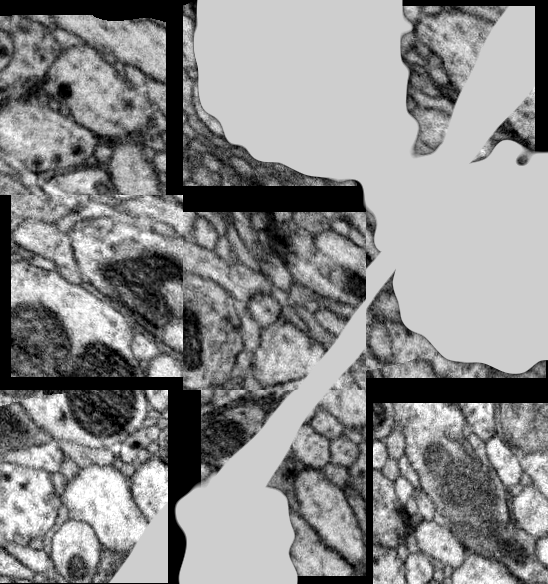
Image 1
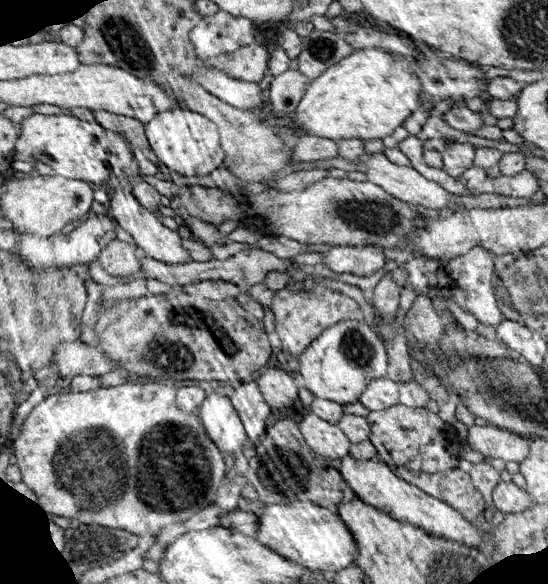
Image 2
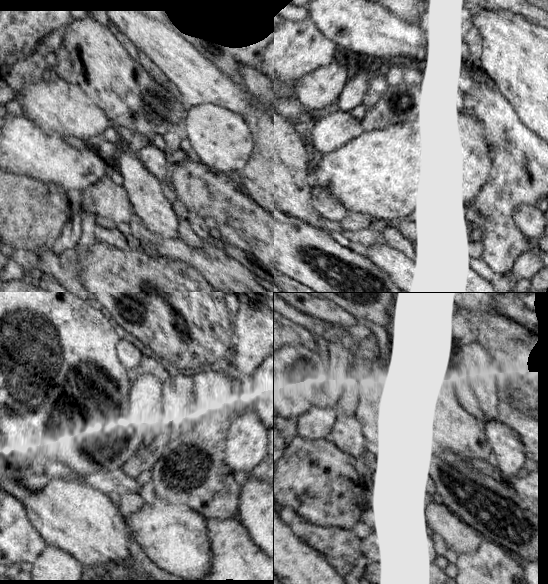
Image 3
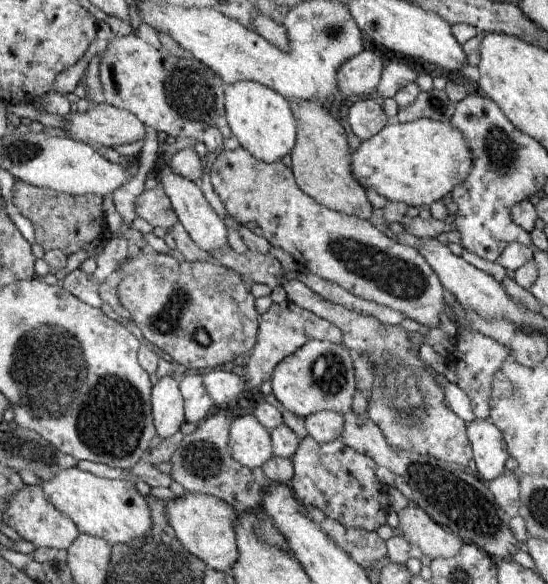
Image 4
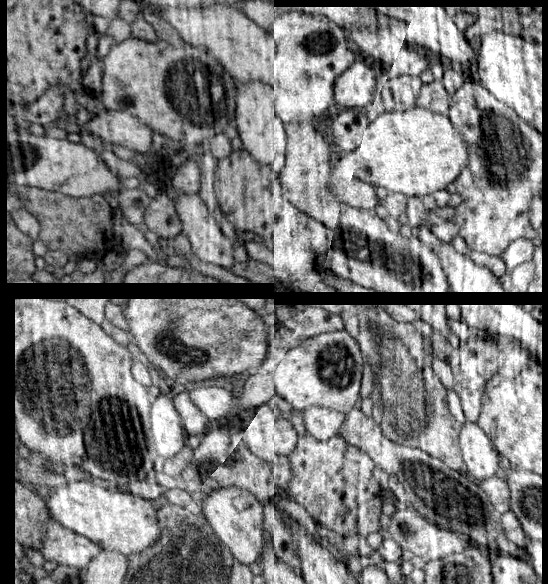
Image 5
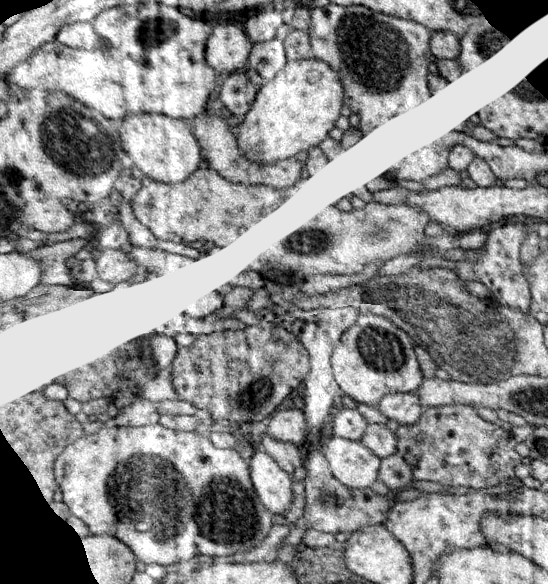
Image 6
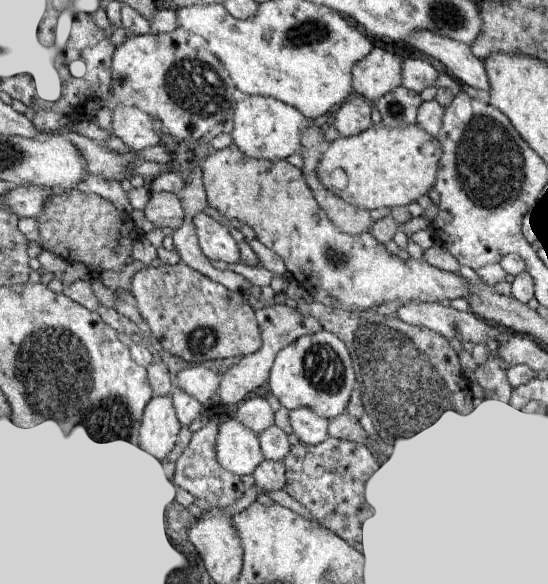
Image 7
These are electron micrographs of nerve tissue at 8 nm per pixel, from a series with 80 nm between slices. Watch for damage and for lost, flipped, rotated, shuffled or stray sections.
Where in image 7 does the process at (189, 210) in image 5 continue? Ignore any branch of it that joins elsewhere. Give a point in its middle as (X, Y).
(217, 243)

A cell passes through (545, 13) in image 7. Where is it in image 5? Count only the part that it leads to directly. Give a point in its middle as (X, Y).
(521, 18)

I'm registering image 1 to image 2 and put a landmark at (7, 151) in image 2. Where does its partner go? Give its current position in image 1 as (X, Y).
(43, 73)

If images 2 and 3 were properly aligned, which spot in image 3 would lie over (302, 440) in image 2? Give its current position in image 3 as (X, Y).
(228, 438)

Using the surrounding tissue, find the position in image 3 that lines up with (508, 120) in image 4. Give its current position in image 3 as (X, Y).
(513, 110)

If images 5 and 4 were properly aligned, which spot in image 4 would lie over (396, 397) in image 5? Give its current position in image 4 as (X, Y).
(395, 398)

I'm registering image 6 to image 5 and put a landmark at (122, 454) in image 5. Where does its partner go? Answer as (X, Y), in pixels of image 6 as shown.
(239, 523)

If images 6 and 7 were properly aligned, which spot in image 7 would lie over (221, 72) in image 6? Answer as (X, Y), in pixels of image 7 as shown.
(354, 90)

